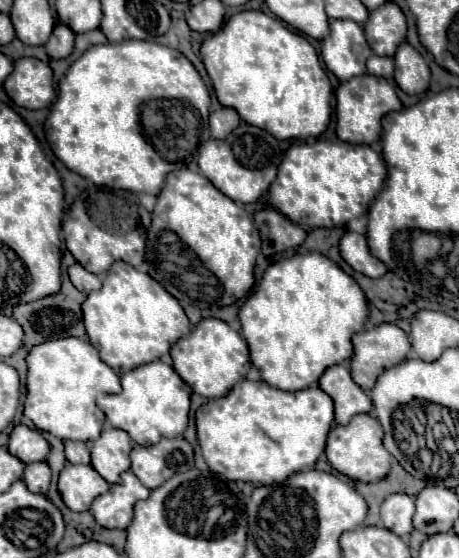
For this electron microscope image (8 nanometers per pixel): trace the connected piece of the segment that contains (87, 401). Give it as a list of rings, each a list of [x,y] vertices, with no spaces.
[[[79,337],[49,339],[29,351],[27,365],[25,415],[39,429],[63,441],[95,441],[105,421],[103,411],[95,403],[97,395],[121,391],[119,375],[99,359],[99,351]]]

